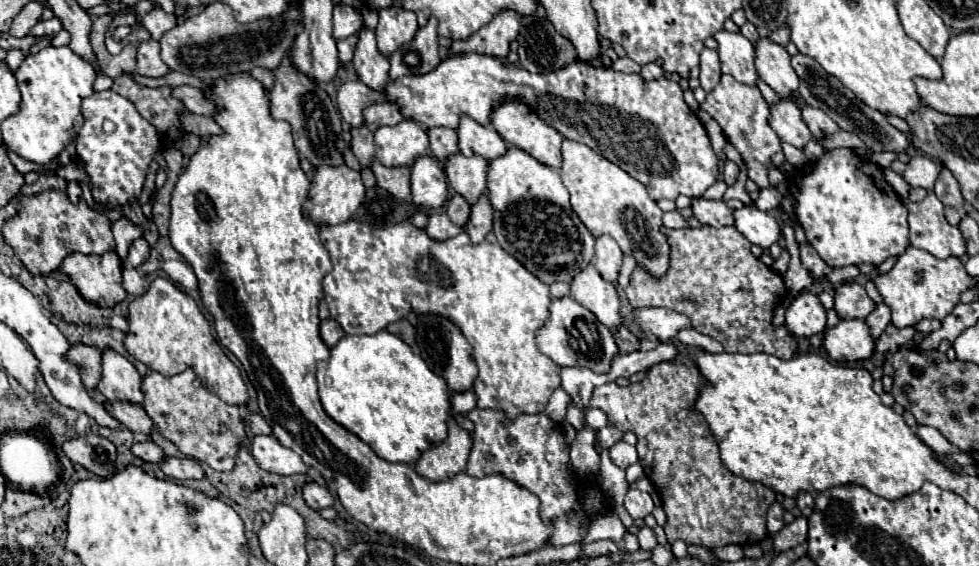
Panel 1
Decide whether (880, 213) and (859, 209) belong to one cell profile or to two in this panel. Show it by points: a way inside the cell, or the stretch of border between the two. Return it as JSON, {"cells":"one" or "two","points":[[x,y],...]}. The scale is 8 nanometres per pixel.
{"cells":"one","points":[[870,214]]}

